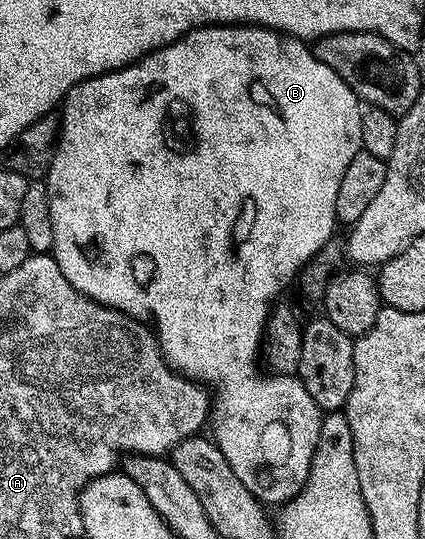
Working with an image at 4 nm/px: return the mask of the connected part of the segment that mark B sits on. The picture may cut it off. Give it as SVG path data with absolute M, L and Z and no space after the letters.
M210 24L208 28L195 28L185 33L174 44L157 48L126 68L79 82L67 93L59 108L61 131L47 177L53 260L59 270L63 270L63 278L67 278L77 292L148 324L170 368L206 385L217 384L216 415L217 412L221 416L227 415L232 400L235 407L245 411L234 420L214 419L211 436L223 458L231 462L235 478L239 478L249 493L265 506L284 506L305 487L319 442L323 412L311 394L307 394L301 381L292 375L269 374L269 377L261 376L254 380L253 359L257 356L257 343L260 340L262 343L263 325L271 305L292 280L294 283L298 279L308 261L334 239L333 228L337 224L335 194L345 167L357 152L362 151L361 135L357 133L362 107L362 101L357 99L351 86L347 86L347 82L343 82L343 78L339 78L331 66L319 62L306 41L275 32L272 28L261 28L257 24Z

